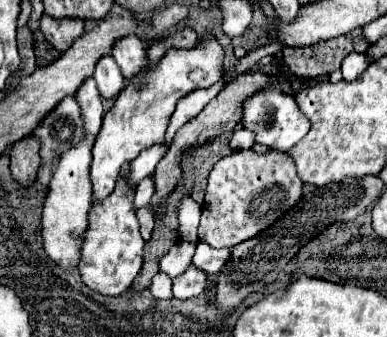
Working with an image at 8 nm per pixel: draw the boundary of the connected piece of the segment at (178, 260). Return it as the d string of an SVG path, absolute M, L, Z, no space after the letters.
M181 239L181 241L175 243L175 245L169 249L169 253L161 259L159 271L165 273L165 275L169 275L171 279L177 277L177 275L181 275L181 273L191 265L193 253L195 253L195 243L191 245L189 241Z

